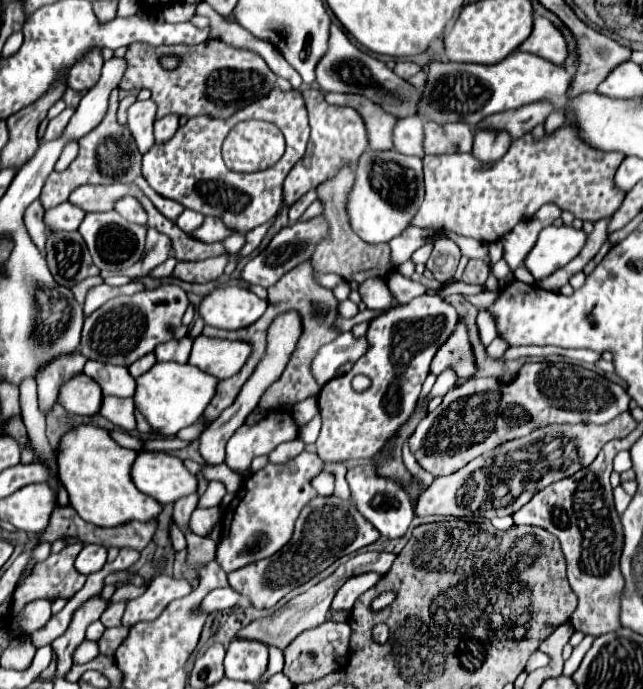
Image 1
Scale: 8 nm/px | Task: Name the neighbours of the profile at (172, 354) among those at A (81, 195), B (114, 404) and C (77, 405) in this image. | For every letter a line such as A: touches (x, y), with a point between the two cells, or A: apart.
A: apart
B: apart
C: apart

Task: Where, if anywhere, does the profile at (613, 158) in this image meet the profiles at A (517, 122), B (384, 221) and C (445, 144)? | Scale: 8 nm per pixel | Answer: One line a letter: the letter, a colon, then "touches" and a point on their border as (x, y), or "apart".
A: touches (521, 135)
B: touches (423, 191)
C: touches (448, 154)

